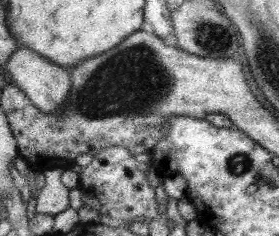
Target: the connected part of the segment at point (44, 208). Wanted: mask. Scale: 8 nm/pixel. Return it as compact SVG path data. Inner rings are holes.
M58 168L41 171L45 185L36 198L36 213L53 217L69 208L68 190L60 183L62 171Z

